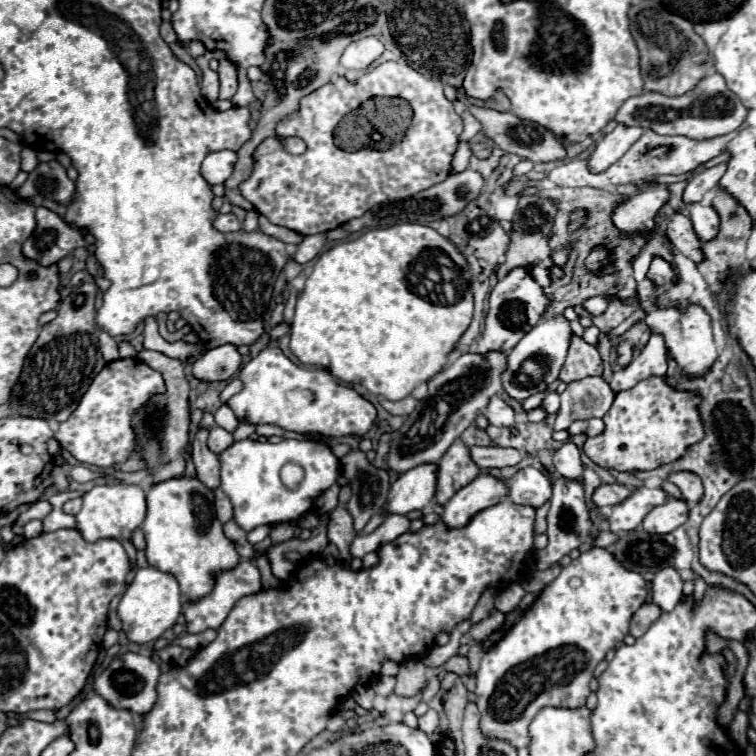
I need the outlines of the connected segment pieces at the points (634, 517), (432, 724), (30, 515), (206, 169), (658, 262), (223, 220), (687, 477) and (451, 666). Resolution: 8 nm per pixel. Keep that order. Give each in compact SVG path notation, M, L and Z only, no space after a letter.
M639 487L633 491L633 495L623 501L621 505L613 507L607 521L611 523L613 533L627 533L641 525L643 517L657 505L665 503L665 497L669 497L663 489L649 489Z
M429 709L423 717L419 717L419 729L425 731L427 735L431 735L433 729L437 729L437 713L433 713L433 709Z
M37 501L37 503L31 503L29 505L29 509L27 511L23 511L19 517L17 517L17 525L25 525L25 523L29 523L29 521L33 521L33 519L45 519L47 517L47 513L51 511L51 503L47 503L47 501Z
M235 151L209 153L201 165L201 173L209 185L221 185L229 179L229 173L233 173L235 161L237 161Z
M655 257L653 263L651 263L651 269L649 269L649 279L655 285L667 285L675 279L675 269L667 261Z
M233 213L219 215L213 225L215 225L215 229L219 229L219 231L223 231L223 233L227 233L227 231L239 231L239 229L241 229L241 221L239 221Z
M673 473L669 477L669 481L675 483L681 489L681 493L683 493L687 503L695 505L697 501L701 501L703 485L701 485L701 479L695 473Z
M451 657L449 661L445 661L443 669L445 671L453 671L453 673L457 673L461 677L469 677L471 675L471 669L469 669L469 663L467 663L465 657Z

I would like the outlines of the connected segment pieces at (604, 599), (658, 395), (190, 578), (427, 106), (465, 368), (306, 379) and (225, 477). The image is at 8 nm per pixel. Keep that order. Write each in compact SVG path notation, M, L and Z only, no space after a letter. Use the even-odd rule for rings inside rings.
M595 547L563 567L559 577L541 591L537 601L507 631L507 635L483 655L475 689L483 735L509 741L521 749L529 745L529 725L541 709L577 709L585 705L595 667L629 635L633 613L645 603L647 593L649 589L643 575L625 569L609 549Z
M649 377L627 391L619 391L611 409L605 413L603 433L587 437L585 455L603 469L615 471L651 471L675 459L705 437L701 415L697 413L697 393L671 387L665 377Z
M187 475L155 483L147 493L147 517L141 525L147 541L147 561L155 569L171 573L187 599L207 595L213 587L213 577L239 563L235 545L225 537L213 503L213 491L199 477Z
M387 61L371 71L363 73L359 77L357 85L347 83L343 77L337 77L333 83L323 85L315 93L301 99L301 107L291 117L283 119L277 125L279 137L265 139L259 149L255 151L255 167L247 181L241 183L241 193L247 201L255 205L255 209L265 215L271 223L287 227L291 231L297 231L301 235L315 235L315 233L327 233L331 229L337 229L339 225L365 215L371 207L393 201L393 199L405 199L413 193L425 191L441 181L445 181L451 173L451 161L453 153L459 145L459 135L463 131L463 119L455 113L453 103L445 99L441 78L431 72L422 74L414 70L405 61ZM371 97L399 97L405 99L413 109L413 121L403 133L403 139L399 143L393 143L389 149L357 149L357 151L343 151L335 147L333 143L333 129L337 123L347 115L349 111L355 111ZM287 137L301 137L307 145L307 151L303 155L291 155L283 147L283 139Z
M463 353L453 361L453 365L433 377L427 383L427 397L423 405L419 401L401 429L393 433L391 451L387 455L389 469L405 473L421 463L437 463L449 445L459 439L471 423L475 423L477 415L485 409L485 405L489 405L491 397L505 393L505 389L501 389L501 373L505 371L505 365L505 353Z
M269 347L269 349L261 351L257 357L253 357L247 365L241 367L239 379L243 381L243 391L233 395L227 401L227 405L233 409L233 413L239 421L247 421L247 423L253 423L253 425L271 423L271 425L283 427L285 431L345 437L345 435L365 435L371 429L375 415L377 415L375 407L369 401L365 401L357 391L335 383L335 379L329 371L317 369L317 367L299 367L299 365L291 363L281 353L279 347Z
M243 439L235 441L229 449L219 453L221 461L221 489L233 503L235 521L241 529L251 531L259 525L277 525L287 521L297 521L315 503L315 499L329 489L339 477L339 459L333 455L329 445L321 441L295 441L285 439L281 443ZM285 463L297 463L305 471L305 479L297 489L287 489L279 477Z

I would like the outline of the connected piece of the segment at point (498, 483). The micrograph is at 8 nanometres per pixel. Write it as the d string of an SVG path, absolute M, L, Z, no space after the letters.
M481 473L451 497L451 501L445 505L441 519L449 527L463 527L477 511L499 503L507 495L509 485L505 479Z

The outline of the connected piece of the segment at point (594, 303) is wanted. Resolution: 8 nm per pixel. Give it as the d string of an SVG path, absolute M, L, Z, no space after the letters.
M591 297L591 299L587 299L587 301L583 303L583 307L585 307L591 315L601 315L601 313L607 309L607 305L609 305L607 297Z

